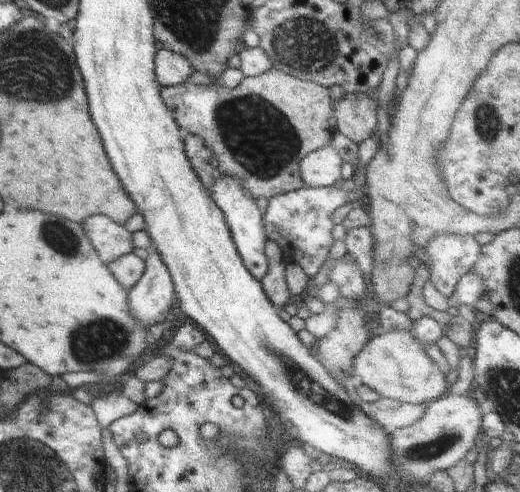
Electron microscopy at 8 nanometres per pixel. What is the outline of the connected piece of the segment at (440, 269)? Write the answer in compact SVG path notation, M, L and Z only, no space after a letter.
M441 233L431 239L424 251L430 261L429 278L442 295L452 296L458 280L471 271L481 245L473 236Z

